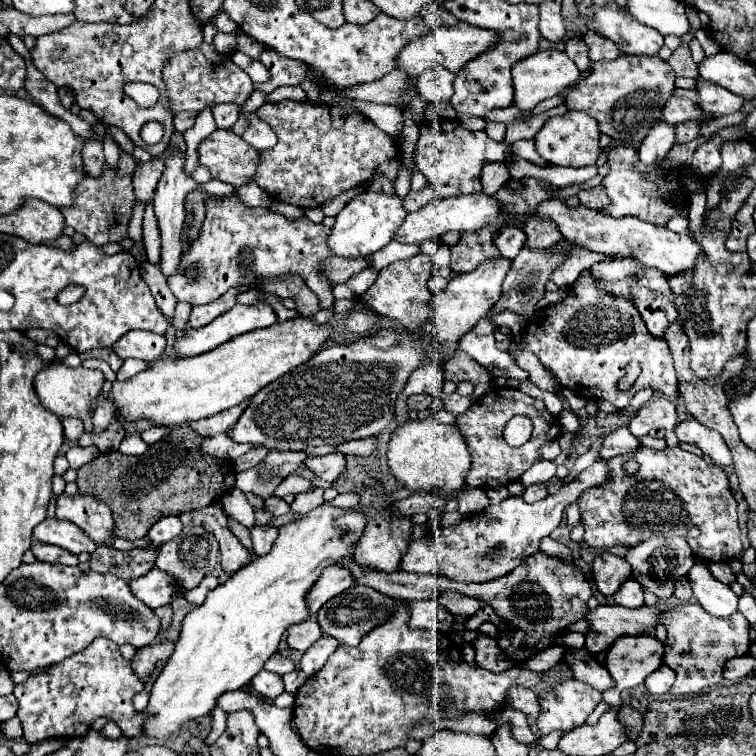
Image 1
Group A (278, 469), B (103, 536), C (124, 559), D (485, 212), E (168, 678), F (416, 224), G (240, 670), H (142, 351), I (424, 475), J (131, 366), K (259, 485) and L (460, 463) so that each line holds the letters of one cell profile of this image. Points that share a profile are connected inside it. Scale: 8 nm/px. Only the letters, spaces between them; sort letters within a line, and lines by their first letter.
A K
B
C
D F
E G
H
I L
J

